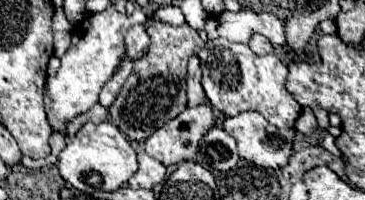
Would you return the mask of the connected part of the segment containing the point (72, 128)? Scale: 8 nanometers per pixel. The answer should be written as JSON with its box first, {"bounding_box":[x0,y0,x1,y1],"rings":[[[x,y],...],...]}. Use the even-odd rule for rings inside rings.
{"bounding_box":[66,103,108,137],"rings":[[[96,103],[90,111],[86,111],[86,113],[78,115],[72,123],[68,123],[66,137],[74,137],[74,133],[76,133],[84,123],[88,123],[88,121],[92,121],[92,123],[102,123],[102,121],[106,121],[106,119],[108,119],[108,109],[106,109],[106,107],[102,107],[100,103]]]}

